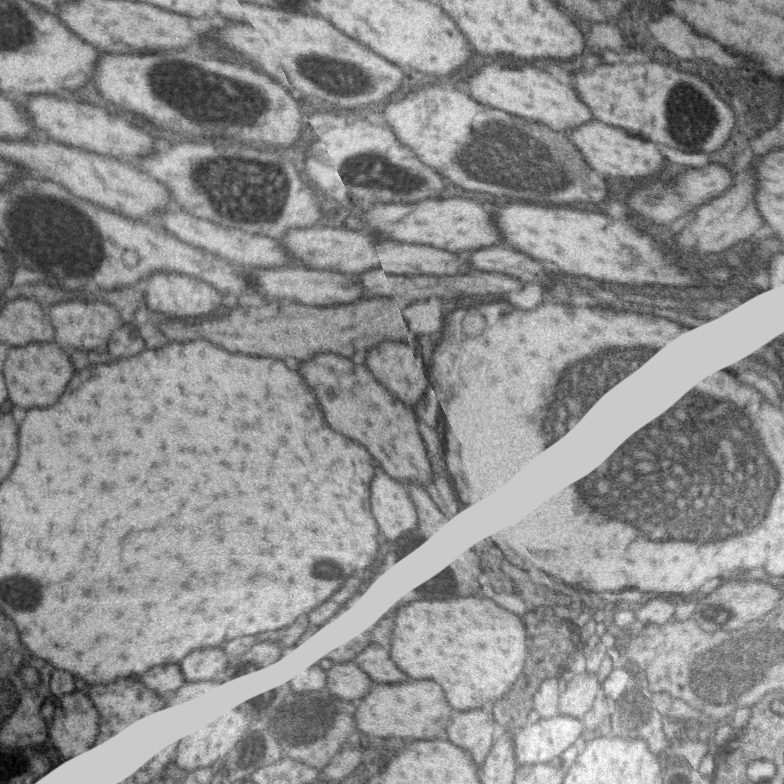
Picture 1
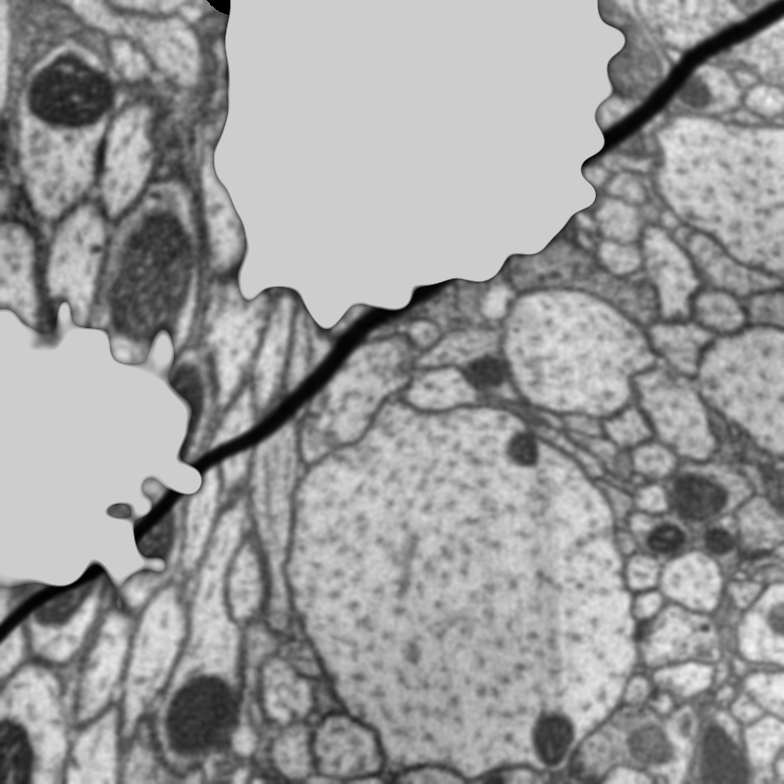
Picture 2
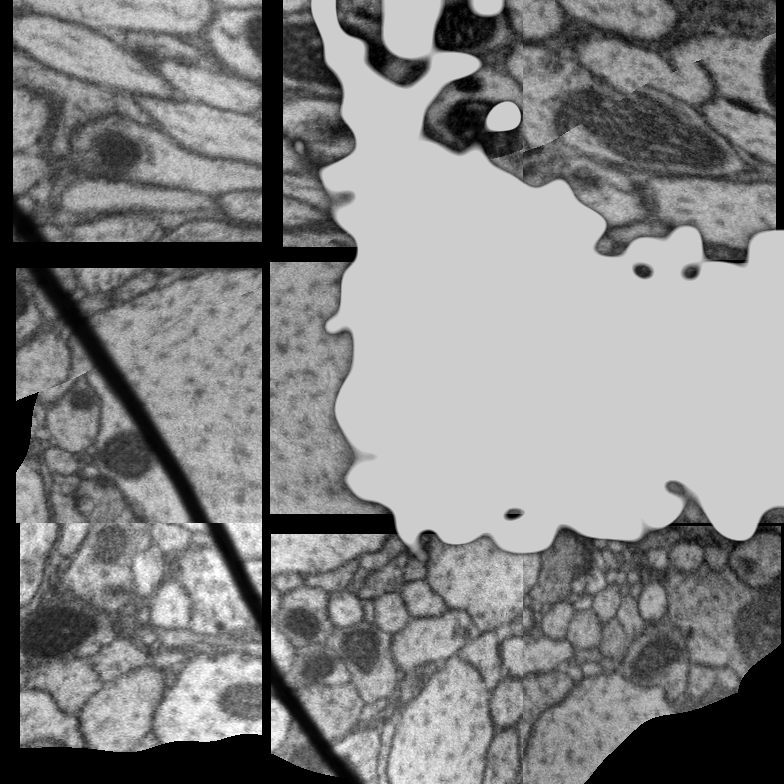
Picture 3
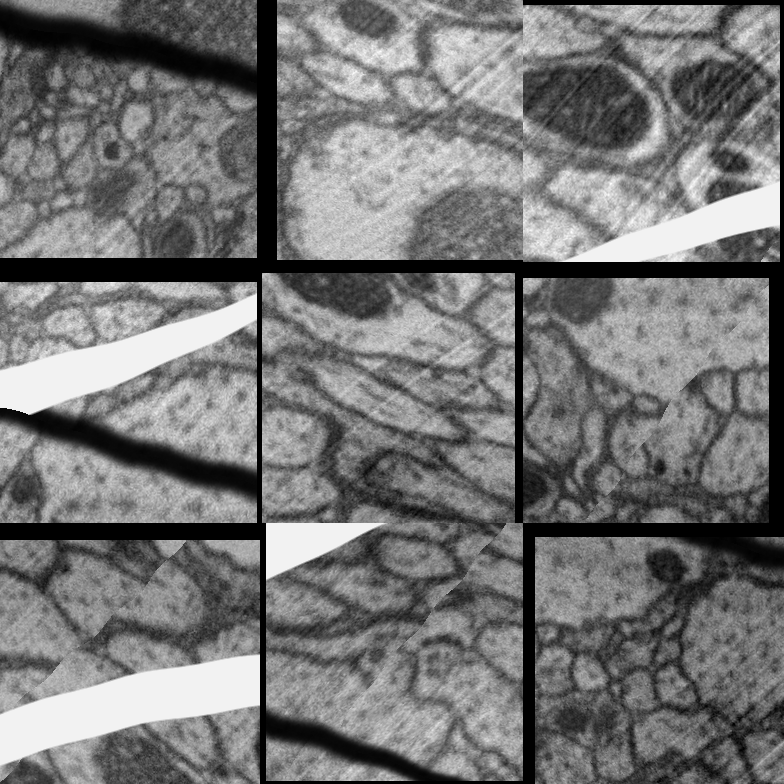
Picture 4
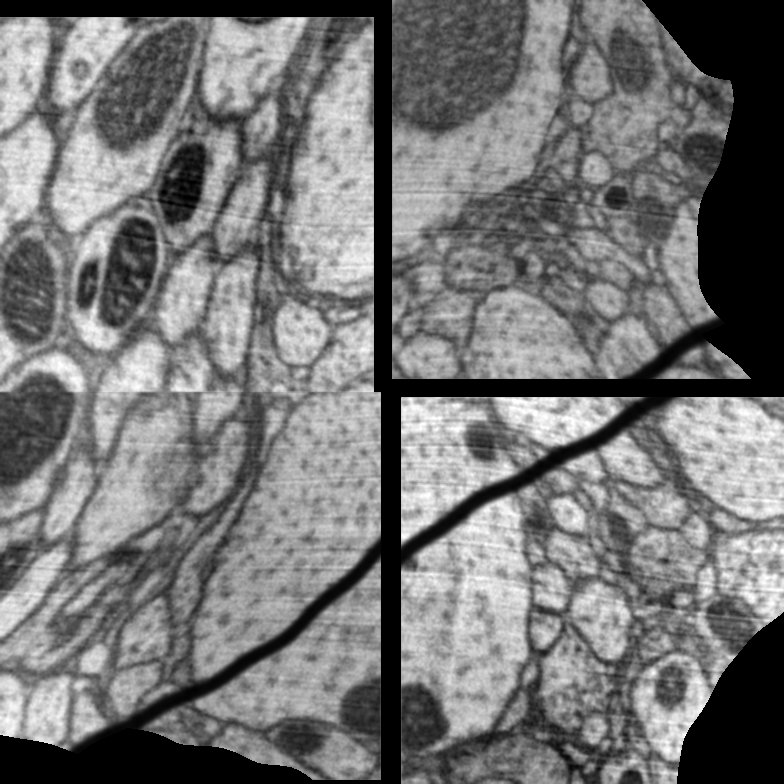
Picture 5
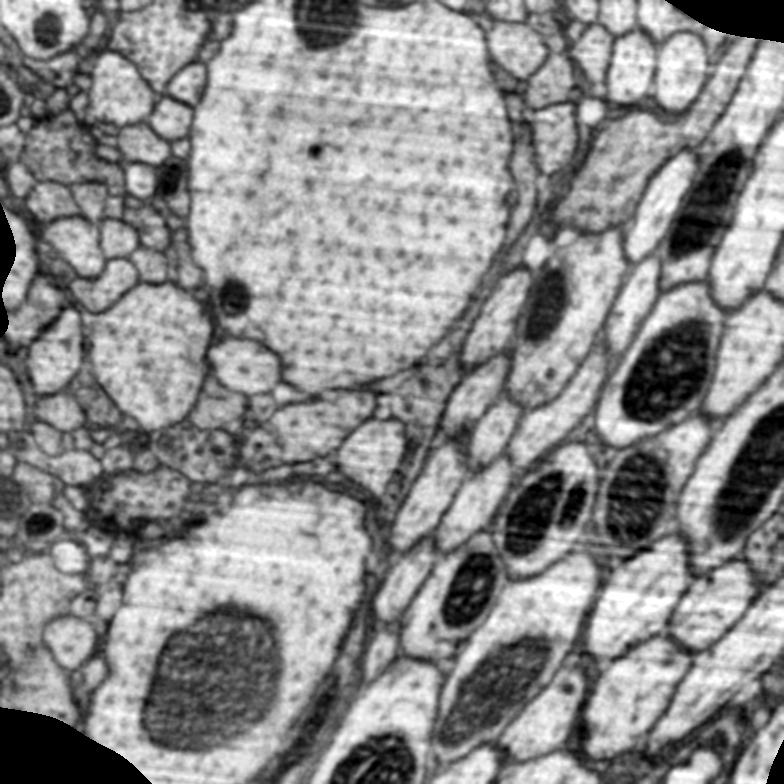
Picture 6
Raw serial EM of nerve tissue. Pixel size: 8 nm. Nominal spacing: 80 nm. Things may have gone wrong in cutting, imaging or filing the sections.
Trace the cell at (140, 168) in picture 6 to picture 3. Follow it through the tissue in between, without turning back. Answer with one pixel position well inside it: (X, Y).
(346, 608)

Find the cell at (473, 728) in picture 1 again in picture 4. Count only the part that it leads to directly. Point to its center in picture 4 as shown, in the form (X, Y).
(725, 758)

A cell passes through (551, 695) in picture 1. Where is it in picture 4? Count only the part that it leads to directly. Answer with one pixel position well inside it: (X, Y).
(14, 158)

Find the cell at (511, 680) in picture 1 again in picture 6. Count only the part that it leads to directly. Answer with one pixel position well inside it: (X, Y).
(149, 350)

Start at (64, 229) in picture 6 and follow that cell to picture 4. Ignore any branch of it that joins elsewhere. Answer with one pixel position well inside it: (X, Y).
(652, 737)

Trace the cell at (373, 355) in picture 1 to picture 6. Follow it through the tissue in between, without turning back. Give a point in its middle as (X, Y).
(371, 455)

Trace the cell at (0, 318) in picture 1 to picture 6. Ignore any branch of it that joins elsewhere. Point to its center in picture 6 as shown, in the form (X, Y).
(554, 83)

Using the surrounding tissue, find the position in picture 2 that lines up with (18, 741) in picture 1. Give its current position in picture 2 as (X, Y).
(693, 723)

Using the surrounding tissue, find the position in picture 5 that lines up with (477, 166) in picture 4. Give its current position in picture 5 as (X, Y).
(336, 91)

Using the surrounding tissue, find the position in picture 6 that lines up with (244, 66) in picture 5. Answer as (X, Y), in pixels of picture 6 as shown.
(401, 693)

